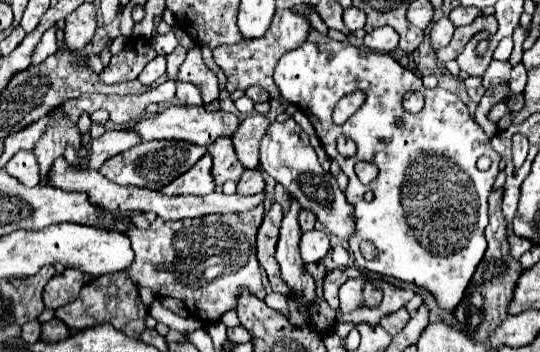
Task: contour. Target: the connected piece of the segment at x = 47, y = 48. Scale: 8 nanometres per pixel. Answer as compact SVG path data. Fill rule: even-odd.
M50 28L44 32L42 40L40 40L40 46L36 46L36 52L32 54L32 62L42 62L48 54L54 54L58 50L58 44L56 44L56 28Z

